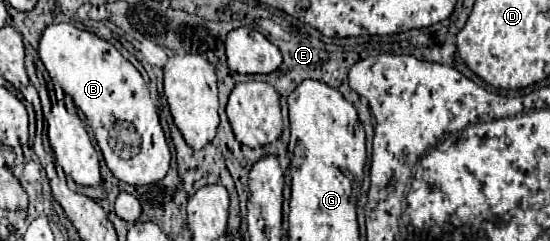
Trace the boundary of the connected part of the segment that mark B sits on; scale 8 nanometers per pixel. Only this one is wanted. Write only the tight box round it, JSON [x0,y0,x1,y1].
[39,24,171,186]

